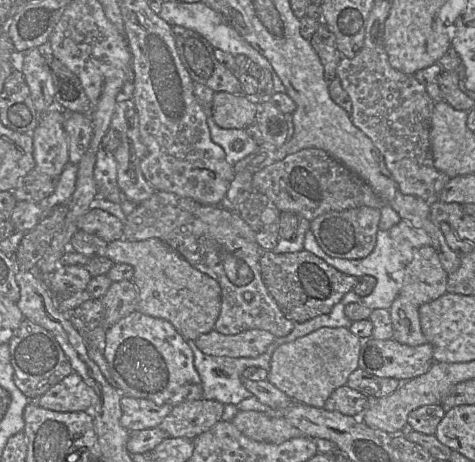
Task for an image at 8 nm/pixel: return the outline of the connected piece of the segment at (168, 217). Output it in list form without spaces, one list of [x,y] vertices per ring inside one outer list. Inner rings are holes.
[[[155,191],[149,199],[136,205],[126,216],[123,239],[160,239],[180,253],[194,268],[216,280],[221,287],[221,309],[215,331],[224,335],[236,335],[246,330],[259,329],[270,332],[276,338],[284,337],[294,329],[296,323],[284,316],[262,280],[260,256],[265,250],[257,242],[256,234],[239,212],[230,211],[222,205],[203,205],[192,198],[171,192]],[[246,292],[253,294],[250,301],[244,299]]]

